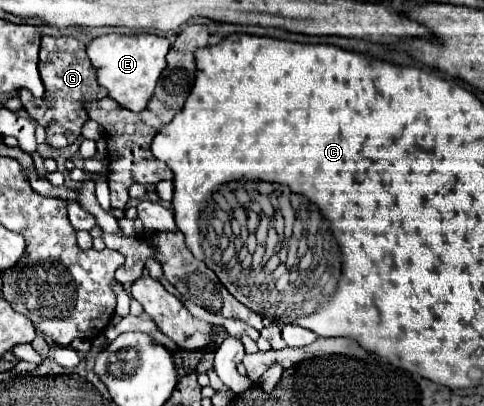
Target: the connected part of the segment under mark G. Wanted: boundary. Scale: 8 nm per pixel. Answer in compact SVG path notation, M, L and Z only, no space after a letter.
M43 37L39 53L39 73L45 85L45 95L37 99L29 95L29 91L19 91L17 97L29 117L45 127L45 143L53 149L61 149L71 145L81 135L81 127L89 119L83 105L95 99L103 99L107 91L97 83L97 75L87 59L85 45L75 37Z

